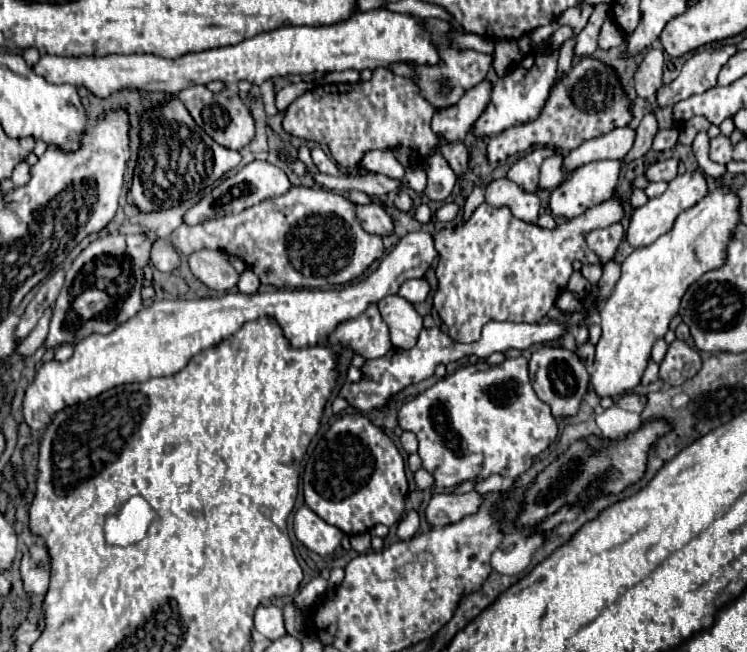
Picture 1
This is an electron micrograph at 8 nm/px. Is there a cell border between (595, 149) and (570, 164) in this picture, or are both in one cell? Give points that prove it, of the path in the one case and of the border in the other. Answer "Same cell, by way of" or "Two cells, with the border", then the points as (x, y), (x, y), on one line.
Same cell, by way of (582, 156)

